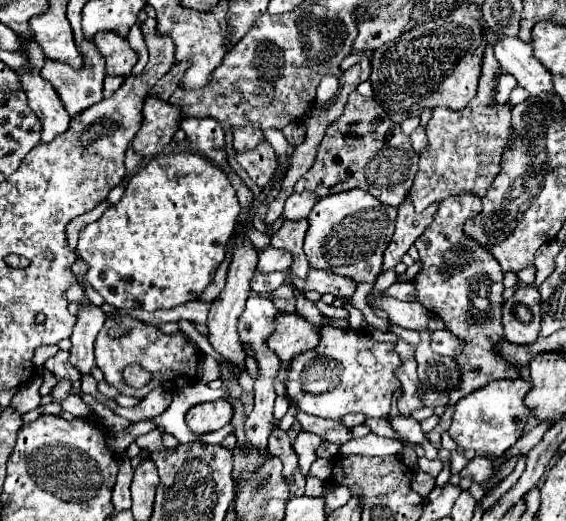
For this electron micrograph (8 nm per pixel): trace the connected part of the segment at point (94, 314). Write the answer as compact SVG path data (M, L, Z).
M82 305L78 313L78 323L70 335L72 349L70 349L70 363L82 373L90 375L92 369L96 367L94 363L94 339L98 331L102 329L106 321L106 315L100 307L96 305Z

